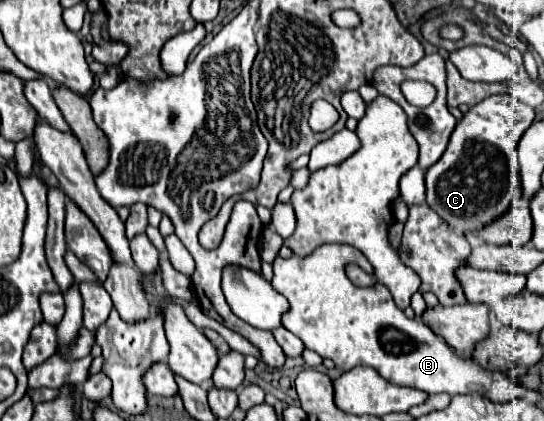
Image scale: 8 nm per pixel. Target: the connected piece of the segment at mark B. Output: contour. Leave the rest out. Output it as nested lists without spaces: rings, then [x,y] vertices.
[[[321,245],[321,249],[315,249],[309,257],[277,257],[273,261],[273,289],[283,293],[291,305],[289,313],[283,317],[283,327],[295,333],[307,349],[313,349],[323,359],[329,357],[335,361],[335,367],[341,371],[349,371],[357,365],[369,365],[379,371],[381,377],[395,385],[415,387],[429,395],[433,393],[449,393],[449,395],[461,395],[461,393],[485,393],[491,401],[509,401],[509,397],[517,397],[517,393],[525,393],[525,389],[515,389],[511,383],[511,377],[507,377],[501,371],[487,371],[481,365],[473,361],[459,359],[425,323],[407,319],[401,309],[397,309],[389,289],[383,285],[375,287],[355,287],[347,273],[347,265],[359,265],[361,269],[371,269],[365,255],[349,245]]]

